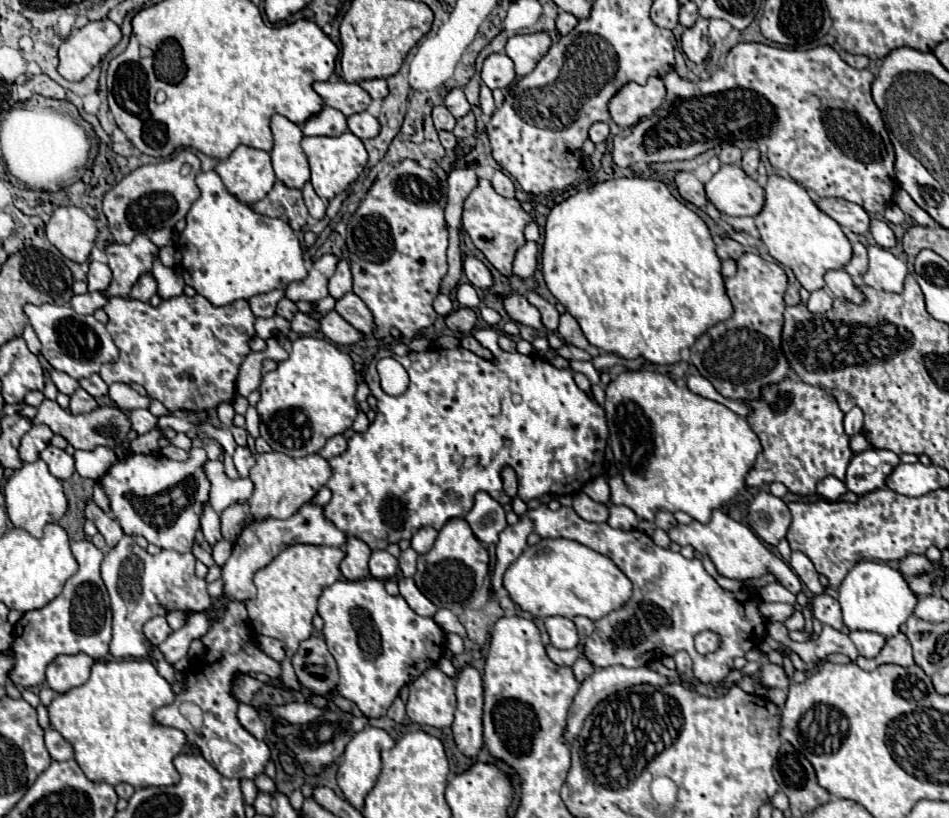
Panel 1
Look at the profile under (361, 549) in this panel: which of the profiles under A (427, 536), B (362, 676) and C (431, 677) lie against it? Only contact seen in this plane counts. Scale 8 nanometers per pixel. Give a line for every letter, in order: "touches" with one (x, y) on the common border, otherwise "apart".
A: apart
B: touches (355, 579)
C: apart

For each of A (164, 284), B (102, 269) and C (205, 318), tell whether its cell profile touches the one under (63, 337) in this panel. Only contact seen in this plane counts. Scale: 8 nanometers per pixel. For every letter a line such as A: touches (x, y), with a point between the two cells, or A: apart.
A: apart
B: apart
C: touches (114, 345)

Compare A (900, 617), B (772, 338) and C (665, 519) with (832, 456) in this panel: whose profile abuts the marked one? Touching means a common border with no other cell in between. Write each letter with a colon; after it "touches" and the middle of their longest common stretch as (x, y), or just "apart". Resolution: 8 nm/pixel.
A: apart
B: touches (765, 385)
C: apart

